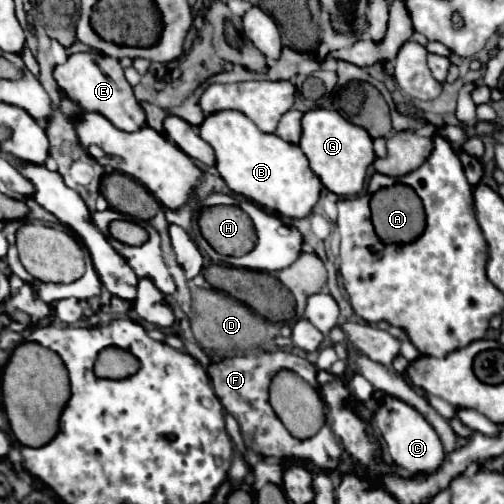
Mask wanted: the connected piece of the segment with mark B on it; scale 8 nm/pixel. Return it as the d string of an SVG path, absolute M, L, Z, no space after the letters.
M235 110L207 116L199 126L199 136L215 150L215 168L235 194L249 198L263 210L281 218L305 218L315 208L323 186L309 168L299 146L289 144L275 134L261 132L245 114Z

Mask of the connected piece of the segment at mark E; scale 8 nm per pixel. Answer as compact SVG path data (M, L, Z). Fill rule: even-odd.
M87 52L71 54L65 64L55 66L53 78L55 78L57 86L61 88L61 92L65 96L69 96L73 102L77 102L83 112L99 112L113 126L117 126L119 130L125 130L125 132L139 130L145 124L145 112L143 112L141 104L135 100L133 88L125 80L123 70L117 60L111 60L109 56L103 58L101 54L87 54ZM99 64L103 64L104 71L101 70Z

